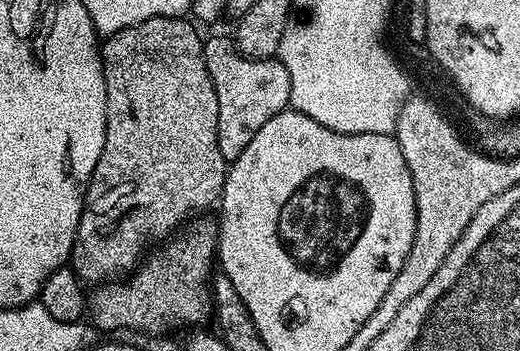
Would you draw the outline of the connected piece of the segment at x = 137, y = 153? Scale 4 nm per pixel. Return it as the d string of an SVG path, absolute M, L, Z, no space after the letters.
M184 16L147 19L143 23L136 25L136 27L127 27L123 31L114 33L113 36L106 37L100 42L101 62L105 68L105 90L107 91L107 123L105 124L103 151L99 155L99 163L95 163L95 171L91 175L89 186L85 192L85 206L79 219L77 243L73 247L73 256L71 258L71 268L81 278L82 282L113 283L118 279L124 278L126 274L137 268L139 258L150 246L172 238L186 224L185 217L190 216L189 218L192 218L194 215L204 214L201 212L204 209L211 208L212 205L214 208L218 204L221 190L225 187L227 163L223 159L223 151L219 151L219 135L217 134L217 128L219 127L219 99L215 95L215 87L211 83L211 75L207 71L205 41L203 37L197 34L196 27L198 28L198 26L192 20L189 20L190 22L185 20L189 19Z

